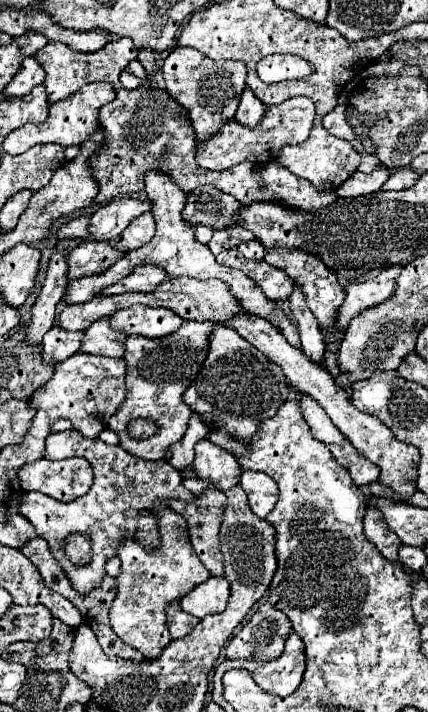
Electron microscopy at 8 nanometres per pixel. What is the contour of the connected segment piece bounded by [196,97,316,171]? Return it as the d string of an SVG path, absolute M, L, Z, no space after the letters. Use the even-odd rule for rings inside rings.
M292 97L286 99L284 103L272 105L266 109L260 125L256 125L254 129L246 129L246 125L238 125L238 121L230 119L230 123L222 125L222 129L218 133L214 133L214 137L210 137L210 141L204 141L202 145L196 145L196 161L200 167L204 169L214 169L214 171L224 171L230 169L242 161L262 161L268 163L270 159L274 161L280 153L280 147L286 143L302 143L310 129L312 129L312 121L314 121L314 103L306 97Z

